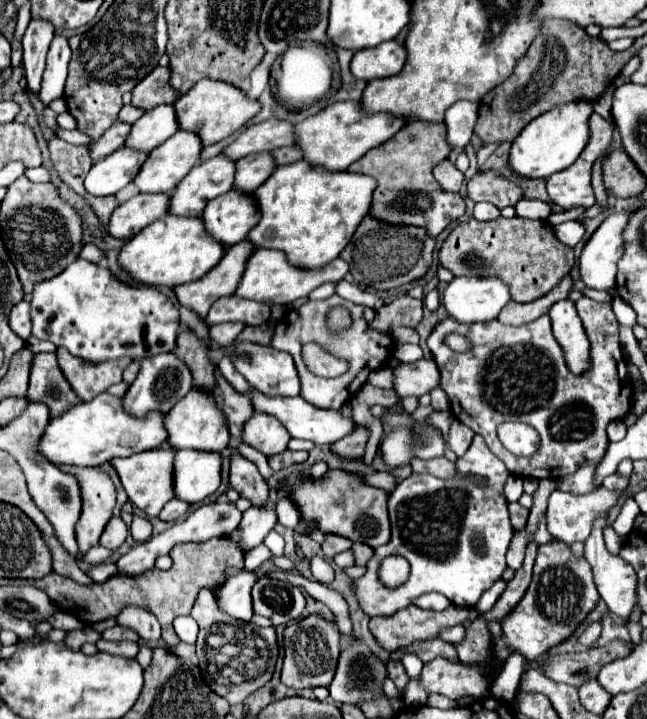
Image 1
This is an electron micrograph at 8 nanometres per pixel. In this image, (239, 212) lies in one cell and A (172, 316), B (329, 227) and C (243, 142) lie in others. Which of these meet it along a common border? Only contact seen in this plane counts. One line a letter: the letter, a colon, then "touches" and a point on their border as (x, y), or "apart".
A: apart
B: touches (256, 221)
C: apart

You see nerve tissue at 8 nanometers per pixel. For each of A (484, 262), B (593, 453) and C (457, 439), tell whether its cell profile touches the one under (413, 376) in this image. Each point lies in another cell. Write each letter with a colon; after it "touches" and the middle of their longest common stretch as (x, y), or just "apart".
A: apart
B: touches (438, 370)
C: apart

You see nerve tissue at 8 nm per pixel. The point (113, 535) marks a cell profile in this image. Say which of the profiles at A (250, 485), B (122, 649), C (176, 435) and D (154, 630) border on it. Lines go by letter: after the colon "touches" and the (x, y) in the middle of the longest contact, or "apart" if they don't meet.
A: apart
B: apart
C: apart
D: apart

